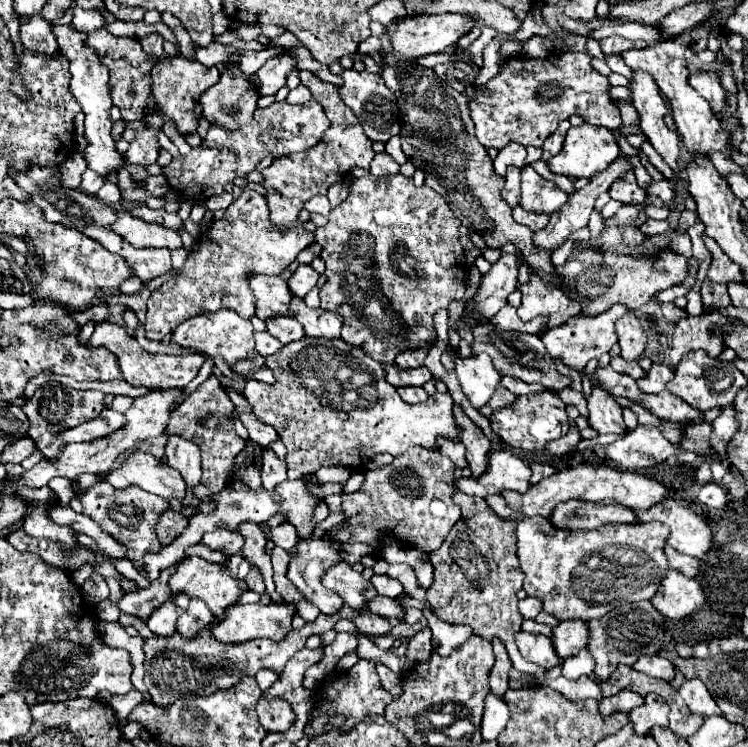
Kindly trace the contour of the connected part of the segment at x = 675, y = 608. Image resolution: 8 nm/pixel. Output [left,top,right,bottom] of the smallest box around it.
[650,569,704,621]

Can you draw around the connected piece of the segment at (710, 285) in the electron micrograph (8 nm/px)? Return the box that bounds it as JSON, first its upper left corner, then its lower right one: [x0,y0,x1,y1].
[700,277,732,311]

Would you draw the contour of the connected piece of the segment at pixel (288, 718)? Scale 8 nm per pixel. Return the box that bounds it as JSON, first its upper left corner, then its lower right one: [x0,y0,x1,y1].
[256,699,296,731]

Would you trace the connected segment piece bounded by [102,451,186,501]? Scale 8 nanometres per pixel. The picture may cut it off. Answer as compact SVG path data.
M142 451L128 455L118 469L106 473L102 479L116 489L138 485L148 493L160 495L168 501L174 497L182 499L186 495L186 483L182 481L182 475L172 469L164 459Z

